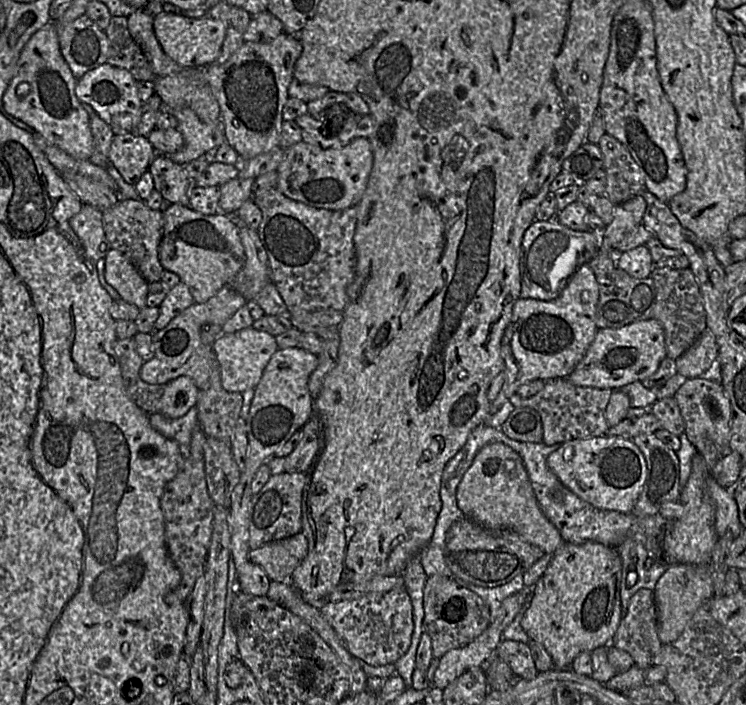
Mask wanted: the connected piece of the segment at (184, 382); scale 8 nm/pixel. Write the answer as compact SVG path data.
M179 376L164 385L160 413L168 418L181 418L196 406L199 389L188 376Z

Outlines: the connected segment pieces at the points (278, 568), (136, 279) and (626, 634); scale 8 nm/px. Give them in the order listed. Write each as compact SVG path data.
M298 533L291 537L272 541L263 546L249 551L249 560L261 566L268 575L271 582L290 582L293 572L305 559L308 552L307 537Z
M110 249L104 257L104 279L108 285L117 291L120 299L134 304L142 309L146 306L149 283L137 271L130 260L119 250Z
M638 589L629 599L616 633L609 643L631 655L635 666L646 670L663 644L657 631L657 614L652 590Z

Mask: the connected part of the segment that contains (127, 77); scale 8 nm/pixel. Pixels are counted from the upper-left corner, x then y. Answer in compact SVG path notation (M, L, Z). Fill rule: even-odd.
M103 64L86 72L77 82L75 94L82 104L89 105L111 126L115 135L128 133L143 102L139 97L137 81L126 69Z

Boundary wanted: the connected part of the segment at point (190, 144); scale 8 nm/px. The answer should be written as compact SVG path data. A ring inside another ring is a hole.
M190 108L171 109L169 112L178 119L177 129L184 139L183 147L169 155L172 162L184 166L207 152L214 152L226 142L222 122L205 124Z

